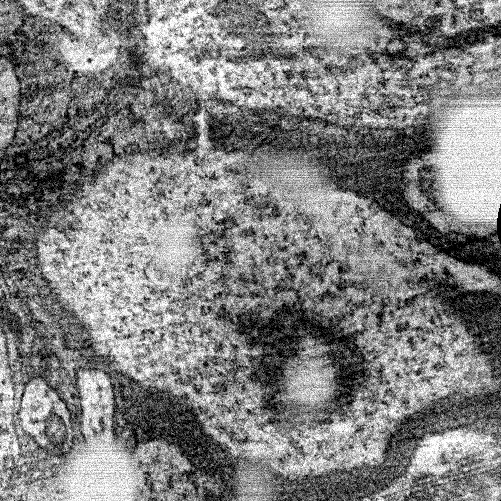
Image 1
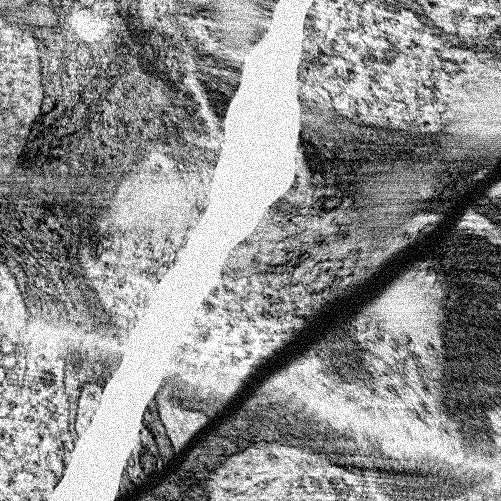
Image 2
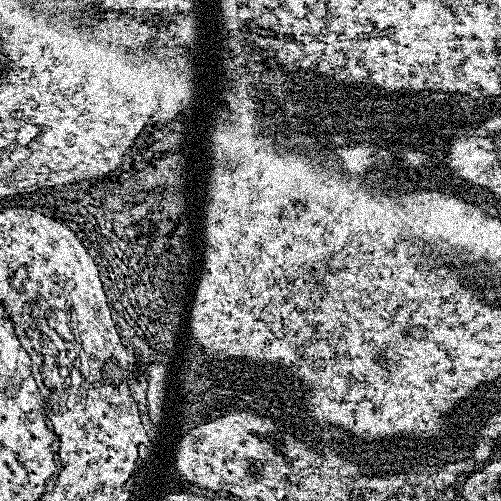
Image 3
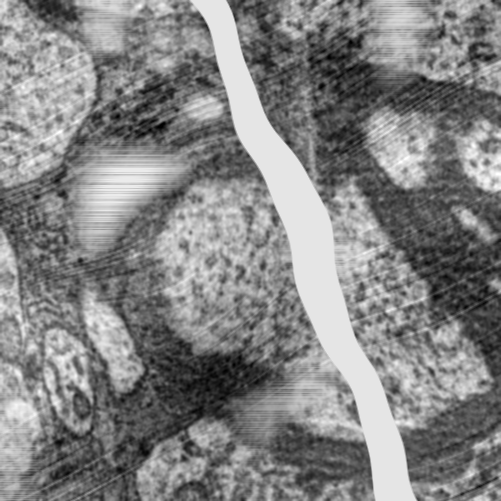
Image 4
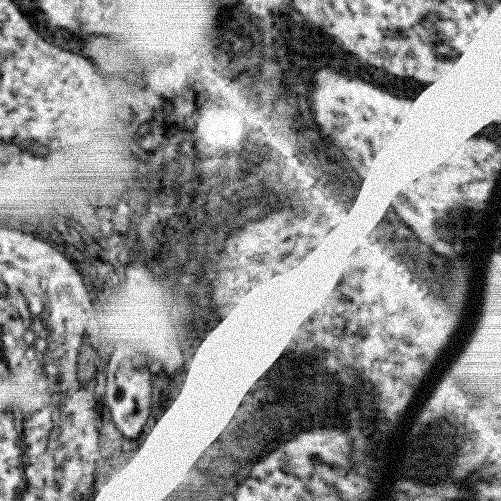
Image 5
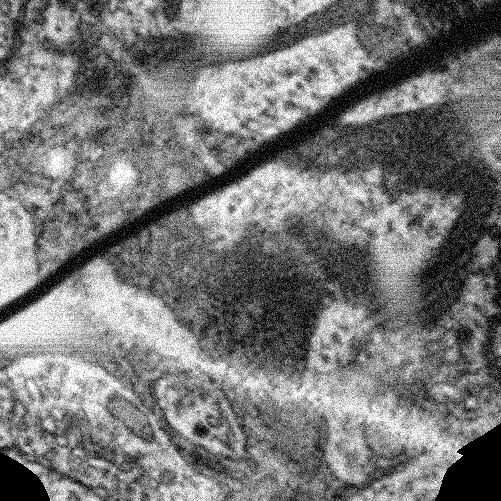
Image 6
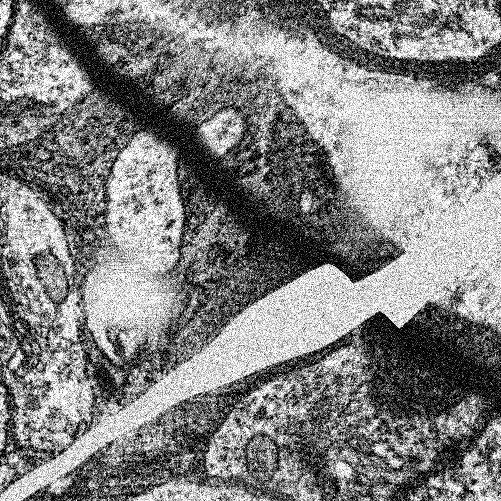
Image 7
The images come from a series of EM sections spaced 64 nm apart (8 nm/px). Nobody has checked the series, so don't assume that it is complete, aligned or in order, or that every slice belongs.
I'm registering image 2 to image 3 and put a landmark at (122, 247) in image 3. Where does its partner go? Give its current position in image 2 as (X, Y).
(34, 242)

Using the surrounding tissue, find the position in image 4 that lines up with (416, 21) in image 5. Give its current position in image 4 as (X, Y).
(461, 19)

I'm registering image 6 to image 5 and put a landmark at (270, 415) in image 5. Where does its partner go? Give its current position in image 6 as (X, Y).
(278, 352)

